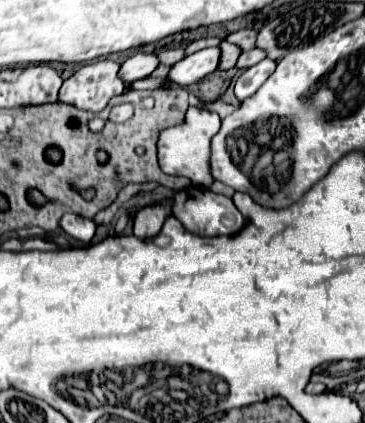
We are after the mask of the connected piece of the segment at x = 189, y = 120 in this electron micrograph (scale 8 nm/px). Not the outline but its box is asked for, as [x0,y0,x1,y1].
[158,108,218,188]

